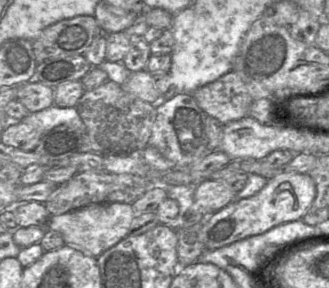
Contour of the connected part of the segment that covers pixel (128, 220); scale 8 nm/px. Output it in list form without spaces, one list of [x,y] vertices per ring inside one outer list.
[[[91,204],[62,215],[51,216],[48,229],[59,232],[66,245],[72,245],[97,258],[118,244],[132,232],[131,224],[136,214],[131,204]]]

